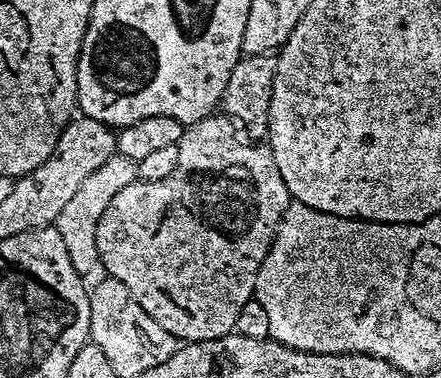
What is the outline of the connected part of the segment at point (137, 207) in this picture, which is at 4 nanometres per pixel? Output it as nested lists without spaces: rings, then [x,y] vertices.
[[[211,114],[205,116],[200,122],[183,127],[182,137],[178,139],[177,145],[176,170],[168,174],[168,178],[160,178],[156,182],[143,180],[129,184],[110,199],[109,206],[104,210],[96,226],[98,258],[101,267],[103,269],[106,267],[105,275],[124,282],[124,286],[128,286],[128,294],[132,294],[132,298],[136,298],[138,305],[153,320],[160,322],[160,326],[164,326],[164,330],[168,330],[168,334],[172,334],[175,341],[215,340],[221,336],[231,335],[235,331],[236,318],[240,315],[241,307],[254,295],[256,274],[268,254],[270,243],[274,241],[274,232],[278,228],[278,223],[282,221],[284,210],[292,201],[288,186],[284,186],[284,178],[280,178],[280,170],[276,170],[276,162],[272,158],[269,147],[265,143],[251,142],[243,138],[234,121],[225,114]]]

